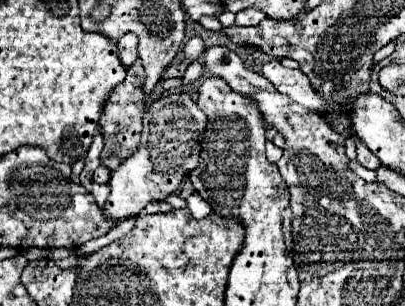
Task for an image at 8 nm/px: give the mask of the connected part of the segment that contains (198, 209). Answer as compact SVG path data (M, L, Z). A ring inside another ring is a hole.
M192 194L186 202L188 202L188 210L190 210L192 218L196 218L196 220L202 220L202 218L206 218L212 212L212 208L208 206L208 202L202 200L200 194Z

